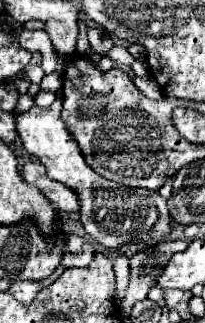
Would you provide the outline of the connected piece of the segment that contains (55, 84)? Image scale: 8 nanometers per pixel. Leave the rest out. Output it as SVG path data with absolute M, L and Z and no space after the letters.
M59 73L45 75L39 87L41 87L43 91L59 91L59 89L61 89L61 75L59 75Z

